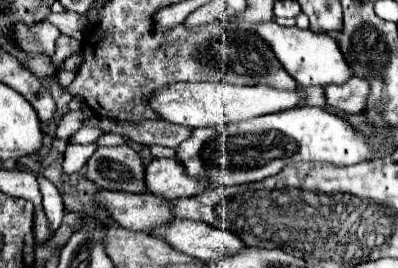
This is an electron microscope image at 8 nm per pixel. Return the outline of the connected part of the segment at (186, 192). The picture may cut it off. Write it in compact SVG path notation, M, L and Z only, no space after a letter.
M157 158L145 168L145 186L155 196L175 200L203 192L207 182L189 178L175 158Z

